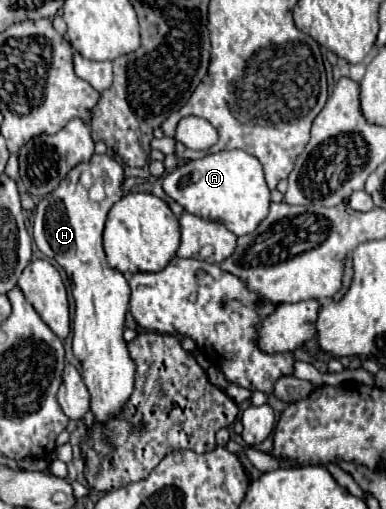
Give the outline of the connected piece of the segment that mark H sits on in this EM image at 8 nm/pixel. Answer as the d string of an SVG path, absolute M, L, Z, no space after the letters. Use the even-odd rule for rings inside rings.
M93 154L91 160L71 168L67 178L41 198L33 220L37 248L45 256L57 260L71 278L71 294L75 298L73 354L83 366L83 378L91 394L91 410L99 422L119 414L119 408L123 408L133 392L135 374L135 364L123 340L131 290L125 276L109 266L103 250L105 220L111 206L123 198L123 182L123 164L117 162L113 154Z

